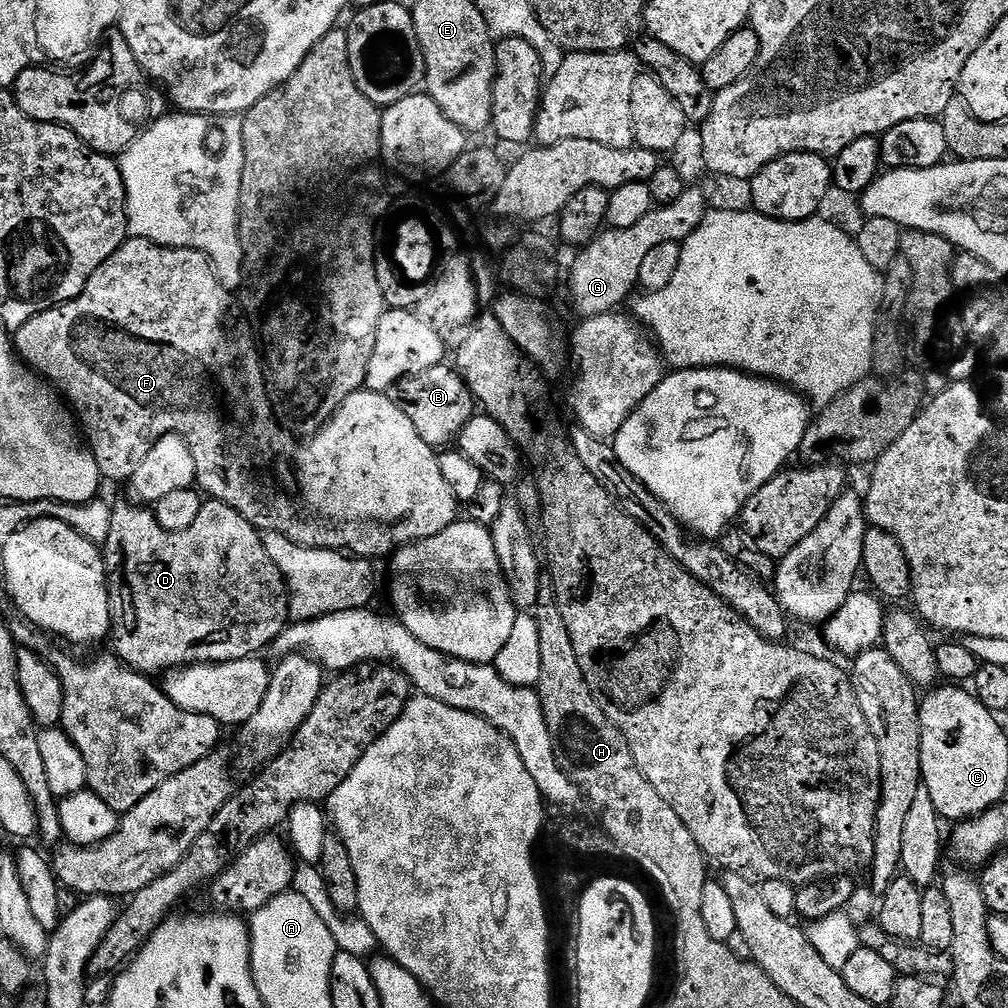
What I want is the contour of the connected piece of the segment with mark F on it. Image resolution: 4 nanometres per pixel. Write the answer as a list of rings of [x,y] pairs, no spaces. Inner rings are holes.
[[[129,238],[121,248],[110,256],[95,274],[86,282],[82,294],[70,302],[61,304],[59,308],[51,308],[15,329],[14,348],[21,360],[39,374],[63,399],[67,407],[74,413],[83,439],[98,462],[98,470],[105,481],[131,481],[134,470],[142,462],[150,447],[150,440],[140,433],[140,419],[152,420],[156,412],[180,412],[172,420],[171,431],[182,436],[188,444],[190,454],[196,467],[196,484],[209,497],[228,504],[242,518],[246,518],[258,530],[277,532],[288,539],[295,540],[307,548],[332,549],[343,554],[351,553],[353,557],[375,558],[374,556],[391,557],[405,544],[414,544],[417,540],[434,538],[434,534],[442,534],[446,526],[450,526],[461,515],[462,505],[457,500],[454,490],[446,482],[442,470],[438,467],[438,452],[426,442],[422,442],[422,434],[414,430],[414,422],[402,414],[402,410],[383,392],[361,390],[350,394],[346,402],[335,416],[321,428],[315,436],[297,438],[285,430],[274,419],[274,409],[268,395],[268,386],[262,371],[262,360],[248,349],[248,340],[244,336],[236,337],[236,320],[232,317],[233,293],[227,292],[218,282],[216,271],[206,256],[193,248],[163,248],[149,240]]]

